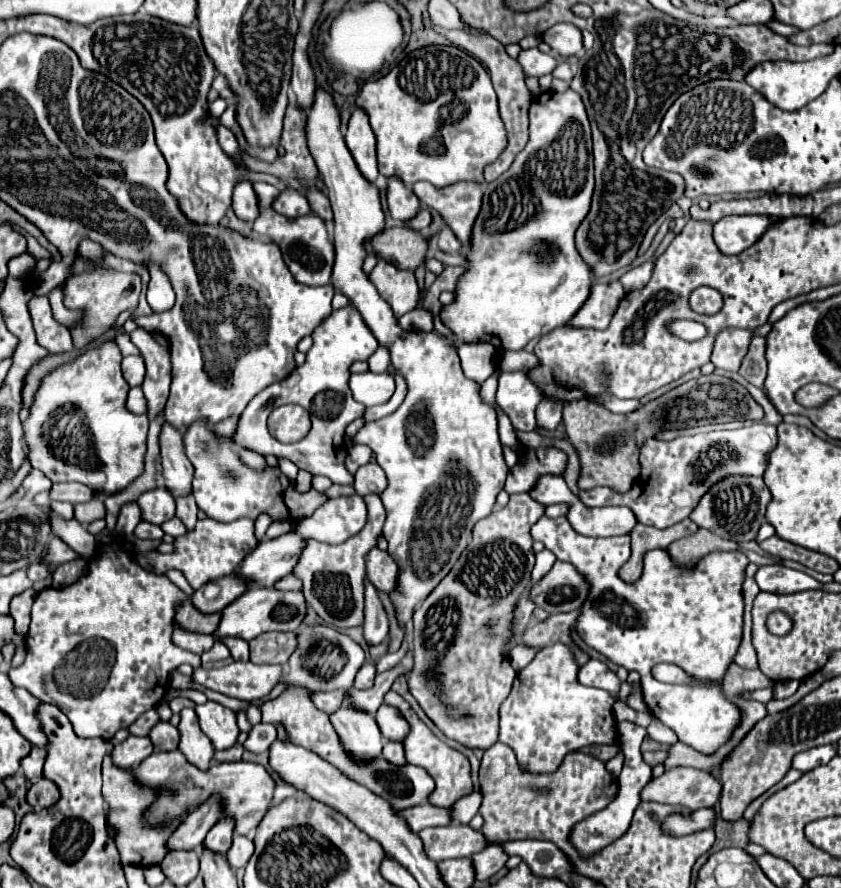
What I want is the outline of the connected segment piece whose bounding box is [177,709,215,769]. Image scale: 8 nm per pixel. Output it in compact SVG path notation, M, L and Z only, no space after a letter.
M183 709L181 711L181 721L179 721L177 729L181 733L179 751L195 767L209 769L215 749L213 749L211 741L201 733L201 727L197 725L197 715L195 715L193 709Z

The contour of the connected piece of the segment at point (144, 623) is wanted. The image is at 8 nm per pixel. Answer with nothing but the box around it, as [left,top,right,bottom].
[9,537,201,739]

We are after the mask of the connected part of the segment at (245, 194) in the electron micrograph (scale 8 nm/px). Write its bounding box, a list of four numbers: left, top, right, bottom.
[233,183,257,223]

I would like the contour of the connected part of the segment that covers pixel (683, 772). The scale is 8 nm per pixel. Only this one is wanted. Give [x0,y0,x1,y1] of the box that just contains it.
[641,767,721,809]

